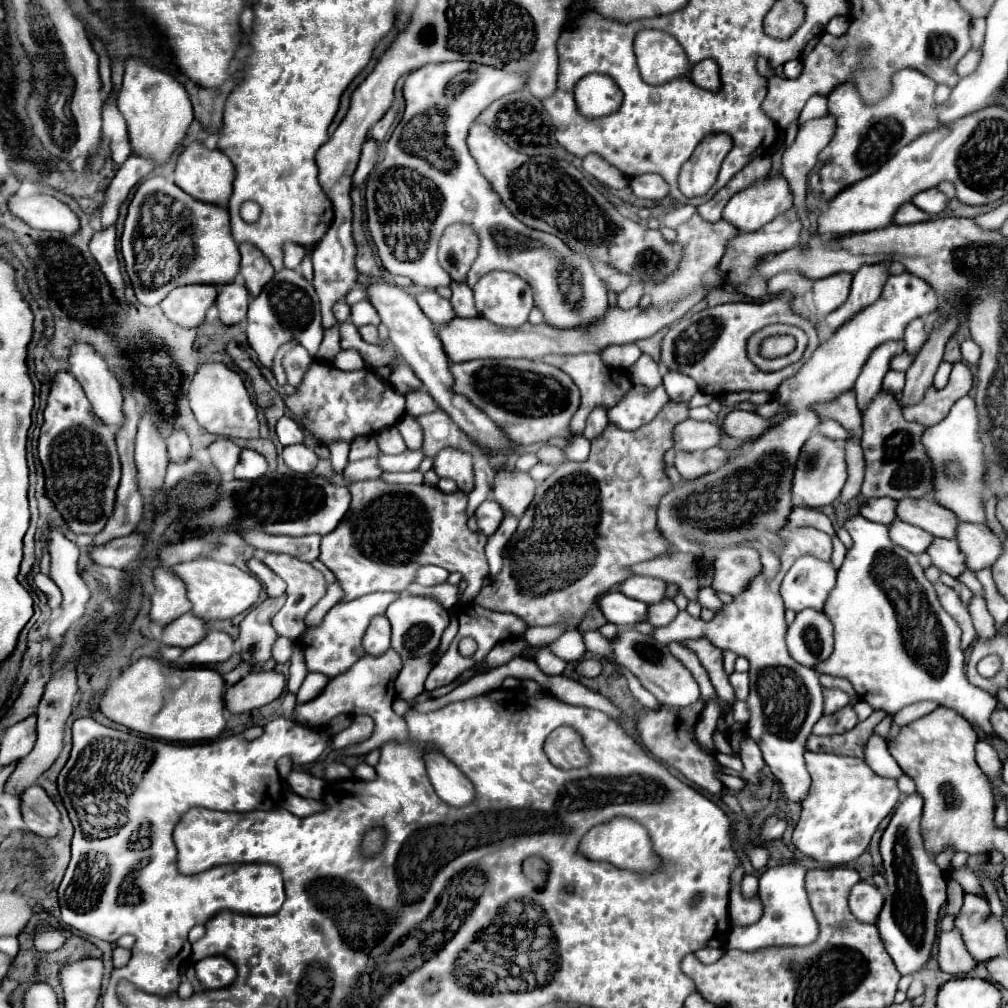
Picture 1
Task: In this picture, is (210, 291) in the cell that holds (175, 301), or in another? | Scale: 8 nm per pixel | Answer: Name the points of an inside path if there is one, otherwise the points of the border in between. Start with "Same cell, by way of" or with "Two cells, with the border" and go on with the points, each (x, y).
Same cell, by way of (192, 298)

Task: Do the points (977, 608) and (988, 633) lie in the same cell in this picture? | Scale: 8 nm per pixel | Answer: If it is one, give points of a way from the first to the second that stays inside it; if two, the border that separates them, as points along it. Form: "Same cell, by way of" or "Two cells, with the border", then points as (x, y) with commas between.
Same cell, by way of (981, 621)

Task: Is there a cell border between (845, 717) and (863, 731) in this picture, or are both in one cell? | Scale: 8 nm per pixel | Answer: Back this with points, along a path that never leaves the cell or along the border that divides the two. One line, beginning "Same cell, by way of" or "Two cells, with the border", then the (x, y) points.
Two cells, with the border (813, 733), (822, 736), (844, 734), (844, 732), (847, 732), (848, 730), (852, 730), (852, 728), (855, 728), (858, 725), (859, 721)

